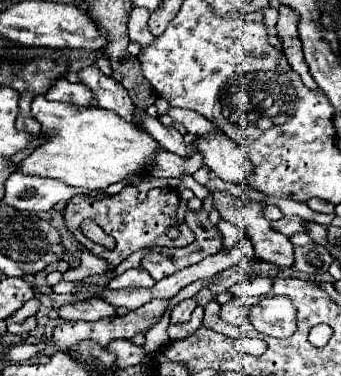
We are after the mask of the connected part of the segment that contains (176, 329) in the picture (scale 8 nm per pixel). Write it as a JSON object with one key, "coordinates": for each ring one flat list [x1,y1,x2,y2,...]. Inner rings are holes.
{"coordinates":[[197,306,197,310,193,312,189,322,185,322,185,324,169,324,169,330,167,330,169,338,171,340,183,340,183,338,191,336,201,326,201,322,203,322,203,308]]}

